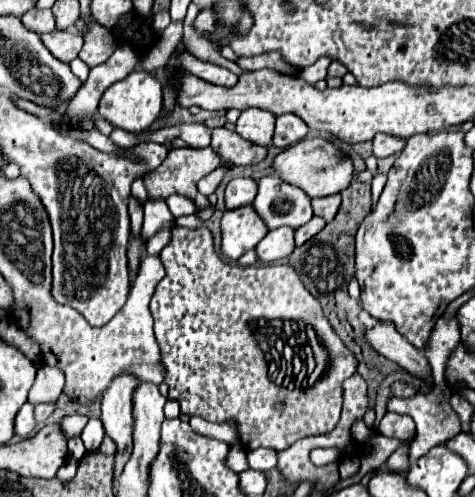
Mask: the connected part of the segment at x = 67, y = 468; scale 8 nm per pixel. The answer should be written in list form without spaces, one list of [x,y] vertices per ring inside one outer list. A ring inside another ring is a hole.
[[[69,458],[58,470],[56,477],[62,481],[68,481],[72,479],[78,468],[78,461],[73,458]]]

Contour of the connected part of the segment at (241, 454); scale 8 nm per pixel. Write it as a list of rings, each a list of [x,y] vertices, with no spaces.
[[[232,446],[230,448],[230,456],[228,456],[228,464],[234,472],[244,472],[248,470],[248,460],[246,460],[246,450],[242,446]]]

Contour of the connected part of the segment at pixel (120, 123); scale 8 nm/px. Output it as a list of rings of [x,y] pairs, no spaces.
[[[142,68],[130,72],[124,80],[114,82],[102,94],[102,100],[98,106],[98,114],[104,120],[108,120],[116,128],[122,128],[134,134],[148,130],[148,126],[160,116],[160,112],[162,112],[162,82]]]

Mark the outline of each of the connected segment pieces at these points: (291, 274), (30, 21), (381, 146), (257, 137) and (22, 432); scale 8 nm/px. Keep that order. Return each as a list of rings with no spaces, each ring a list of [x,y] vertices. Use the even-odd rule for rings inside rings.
[[[206,226],[200,228],[174,228],[172,230],[172,240],[170,244],[160,252],[160,258],[166,268],[166,276],[158,282],[152,302],[150,302],[150,312],[154,318],[154,336],[160,346],[162,354],[162,364],[166,368],[166,384],[170,388],[168,400],[174,400],[180,404],[182,414],[190,416],[202,416],[210,422],[226,422],[226,420],[238,420],[238,430],[240,430],[240,440],[246,450],[256,450],[256,448],[272,448],[272,450],[284,450],[290,448],[296,440],[306,438],[306,436],[318,436],[322,432],[330,432],[338,418],[340,418],[340,384],[342,380],[350,378],[356,368],[358,360],[356,356],[344,346],[344,342],[336,336],[332,326],[328,326],[328,318],[322,316],[322,306],[320,302],[306,290],[302,280],[298,278],[296,270],[288,264],[270,264],[270,266],[230,266],[226,264],[214,250],[214,238],[212,232]],[[264,342],[270,342],[270,362],[266,360],[266,350],[262,348]]]
[[[32,8],[30,12],[26,12],[22,16],[22,24],[26,28],[30,28],[32,32],[38,32],[38,34],[52,32],[56,28],[54,26],[54,14],[52,14],[52,10],[38,10],[38,8]]]
[[[378,134],[378,136],[374,136],[374,156],[376,158],[386,158],[386,156],[398,154],[398,152],[402,152],[404,146],[406,146],[404,138],[390,136],[390,134]]]
[[[250,108],[240,114],[236,122],[236,132],[258,146],[270,146],[272,144],[272,134],[274,134],[274,116],[266,110]]]
[[[26,402],[18,416],[16,416],[16,436],[18,438],[26,438],[32,430],[36,428],[36,418],[34,418],[34,406],[30,402]]]

